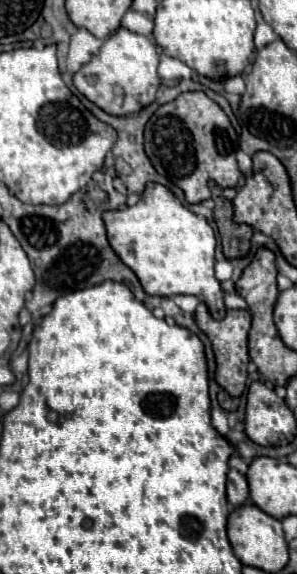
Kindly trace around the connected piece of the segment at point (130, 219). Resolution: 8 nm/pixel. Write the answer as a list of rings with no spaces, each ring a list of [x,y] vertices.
[[[147,183],[139,201],[133,207],[105,211],[103,221],[107,227],[111,249],[139,277],[141,287],[149,295],[161,295],[161,297],[195,295],[209,307],[209,313],[213,315],[213,319],[225,317],[223,289],[219,281],[215,279],[215,269],[213,269],[215,267],[215,233],[211,225],[205,221],[205,217],[199,217],[193,211],[189,211],[189,208],[183,205],[167,187],[159,183]]]

